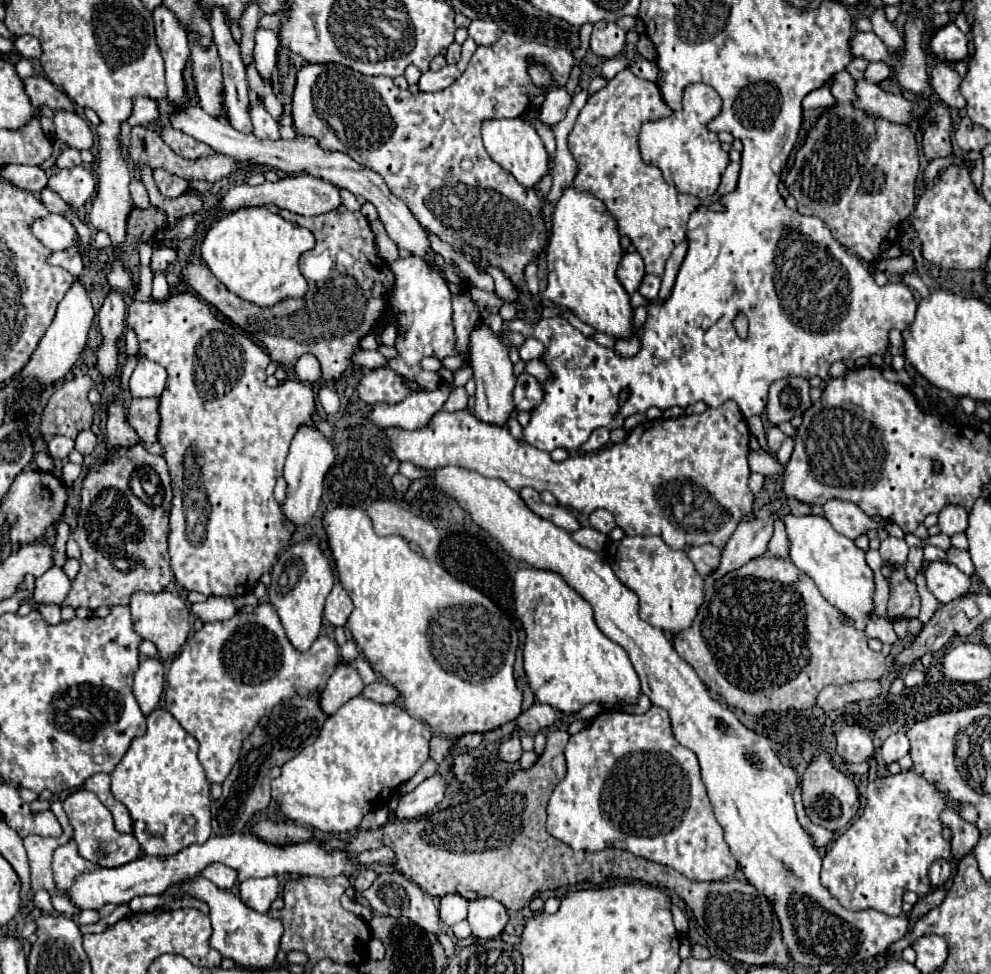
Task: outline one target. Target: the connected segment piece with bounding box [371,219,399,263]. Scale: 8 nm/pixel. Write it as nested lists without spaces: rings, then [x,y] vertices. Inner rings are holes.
[[[379,219],[371,221],[371,229],[377,237],[377,249],[379,249],[379,255],[389,263],[389,261],[395,261],[399,255],[397,255],[397,245],[389,239],[389,235],[385,233],[385,227],[381,225]]]

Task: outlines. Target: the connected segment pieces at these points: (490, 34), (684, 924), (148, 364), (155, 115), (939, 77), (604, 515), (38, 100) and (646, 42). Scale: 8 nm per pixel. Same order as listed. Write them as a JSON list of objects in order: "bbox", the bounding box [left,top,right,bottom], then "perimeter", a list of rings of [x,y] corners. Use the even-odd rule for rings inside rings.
[{"bbox":[469,19,501,47],"perimeter":[[[477,19],[477,21],[471,21],[469,25],[469,35],[475,39],[477,45],[483,45],[483,47],[489,47],[493,43],[499,41],[501,37],[501,27],[493,21],[483,21],[483,19]]]},{"bbox":[673,905,689,935],"perimeter":[[[673,905],[673,919],[675,919],[675,929],[679,931],[680,935],[685,935],[689,929],[689,919],[679,907]]]},{"bbox":[129,357,167,397],"perimeter":[[[141,357],[129,379],[131,397],[159,397],[161,391],[165,389],[165,381],[167,371],[155,361]]]},{"bbox":[129,97,159,125],"perimeter":[[[133,97],[133,113],[129,125],[153,125],[159,119],[159,103],[151,97]]]},{"bbox":[931,65,965,109],"perimeter":[[[937,65],[931,73],[931,85],[937,93],[937,97],[949,105],[949,107],[957,107],[957,109],[963,109],[965,107],[965,99],[963,95],[959,93],[959,83],[961,83],[961,77],[955,69],[951,69],[949,65]]]},{"bbox":[589,509,615,535],"perimeter":[[[605,509],[593,511],[591,517],[589,517],[589,521],[591,521],[591,527],[593,527],[593,529],[597,529],[597,531],[601,531],[601,533],[605,533],[605,535],[609,535],[609,533],[615,529],[615,519],[613,519],[613,515],[611,515],[609,511],[605,511]]]},{"bbox":[25,77,75,111],"perimeter":[[[45,77],[25,79],[25,91],[35,107],[49,107],[53,111],[75,111],[73,101]]]},{"bbox":[637,37,657,61],"perimeter":[[[641,37],[641,39],[639,39],[639,43],[637,43],[637,51],[639,51],[645,59],[649,59],[649,61],[655,61],[655,57],[657,57],[655,45],[651,43],[649,37]]]}]

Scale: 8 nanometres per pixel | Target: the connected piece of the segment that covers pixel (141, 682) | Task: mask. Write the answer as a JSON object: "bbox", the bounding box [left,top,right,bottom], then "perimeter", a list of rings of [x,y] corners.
{"bbox":[133,657,165,715],"perimeter":[[[157,657],[141,659],[139,669],[135,673],[133,693],[145,715],[149,715],[159,705],[163,685],[165,685],[165,669],[163,669],[161,661]]]}

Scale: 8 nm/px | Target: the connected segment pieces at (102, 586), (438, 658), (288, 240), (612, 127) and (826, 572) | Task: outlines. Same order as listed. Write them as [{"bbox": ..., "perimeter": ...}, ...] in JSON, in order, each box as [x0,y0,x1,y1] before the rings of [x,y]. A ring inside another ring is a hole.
[{"bbox":[63,443,173,609],"perimeter":[[[141,443],[129,449],[115,449],[89,467],[81,481],[79,497],[81,505],[73,539],[81,549],[81,569],[63,605],[87,609],[129,605],[133,591],[163,591],[173,579],[167,551],[167,523],[173,495],[165,459],[147,453]],[[131,475],[145,475],[141,481],[147,481],[149,485],[145,487],[151,487],[151,491],[143,499],[133,495],[129,487]]]},{"bbox":[325,507,521,737],"perimeter":[[[337,507],[337,509],[329,511],[325,517],[325,529],[329,535],[329,547],[331,547],[331,553],[335,559],[335,567],[337,567],[341,585],[345,587],[345,591],[349,593],[349,597],[353,599],[353,605],[355,605],[355,609],[347,621],[347,627],[351,631],[355,643],[357,643],[357,649],[369,659],[375,673],[379,673],[383,679],[387,679],[391,685],[395,685],[401,691],[401,697],[405,701],[405,709],[411,717],[425,721],[431,729],[435,729],[447,737],[461,737],[465,733],[493,731],[493,729],[513,721],[521,713],[521,691],[517,689],[515,677],[513,677],[513,661],[515,661],[515,651],[517,651],[517,629],[497,609],[497,605],[489,597],[485,597],[477,589],[469,587],[467,583],[457,581],[441,565],[431,563],[429,559],[411,551],[403,537],[379,537],[373,531],[369,515],[365,511],[361,511],[359,507]]]},{"bbox":[201,207,315,307],"perimeter":[[[247,207],[233,211],[225,217],[221,217],[205,235],[205,241],[201,245],[201,257],[211,269],[211,273],[237,297],[261,305],[261,307],[273,307],[283,299],[289,297],[303,297],[309,289],[305,277],[299,271],[299,257],[315,247],[315,237],[309,229],[301,225],[293,225],[279,217],[277,213],[271,213],[269,207]]]},{"bbox":[569,71,701,277],"perimeter":[[[621,71],[589,97],[569,133],[569,151],[577,163],[577,175],[571,187],[603,201],[605,209],[617,221],[619,235],[627,235],[637,247],[637,253],[645,261],[645,271],[659,277],[671,251],[687,239],[689,215],[701,205],[697,197],[683,195],[669,185],[661,169],[641,159],[641,125],[671,113],[655,83],[635,77],[631,71]]]},{"bbox":[785,515,875,629],"perimeter":[[[817,515],[807,517],[785,517],[785,527],[791,541],[791,561],[803,573],[807,573],[815,585],[819,587],[821,595],[837,607],[845,617],[853,621],[855,629],[865,629],[873,612],[873,595],[875,595],[875,581],[873,571],[865,561],[865,551],[855,545],[853,539],[837,533],[829,521]]]}]

